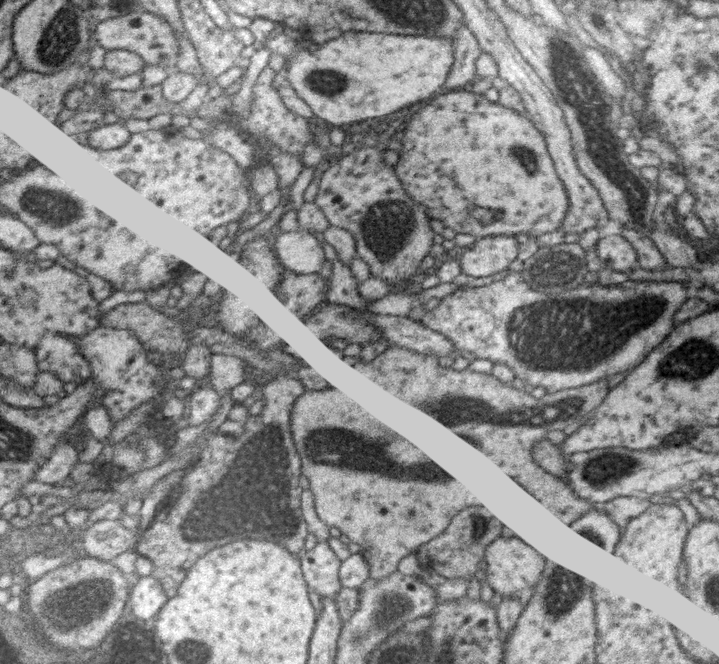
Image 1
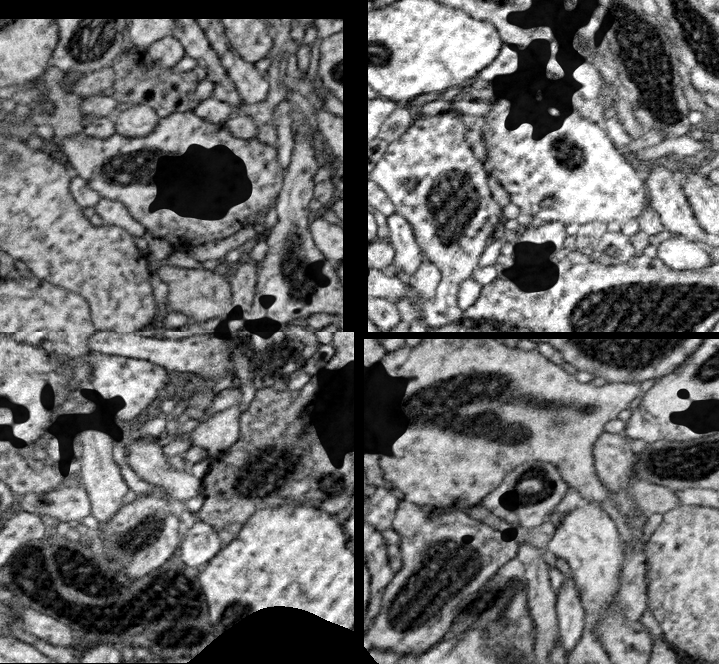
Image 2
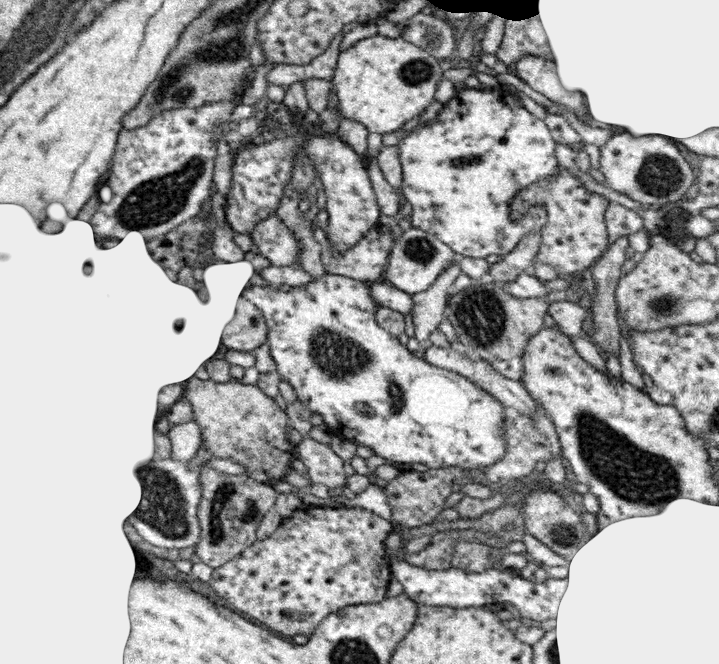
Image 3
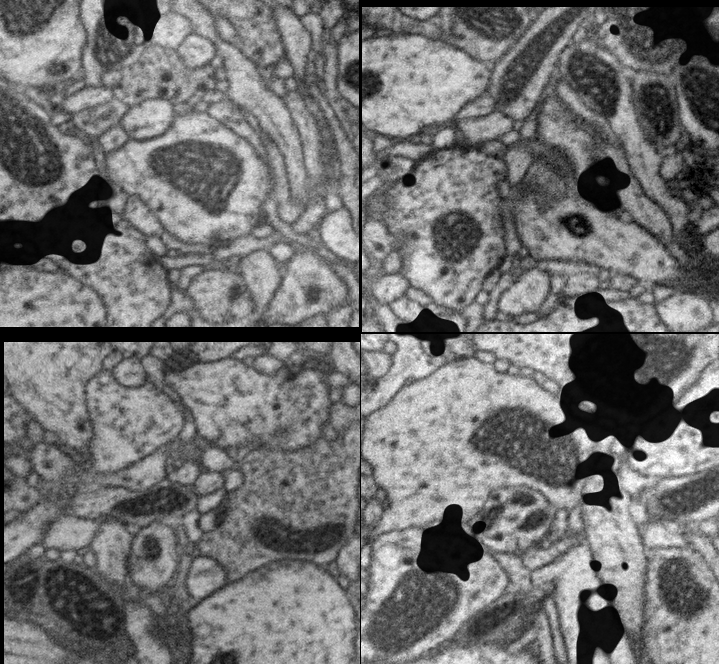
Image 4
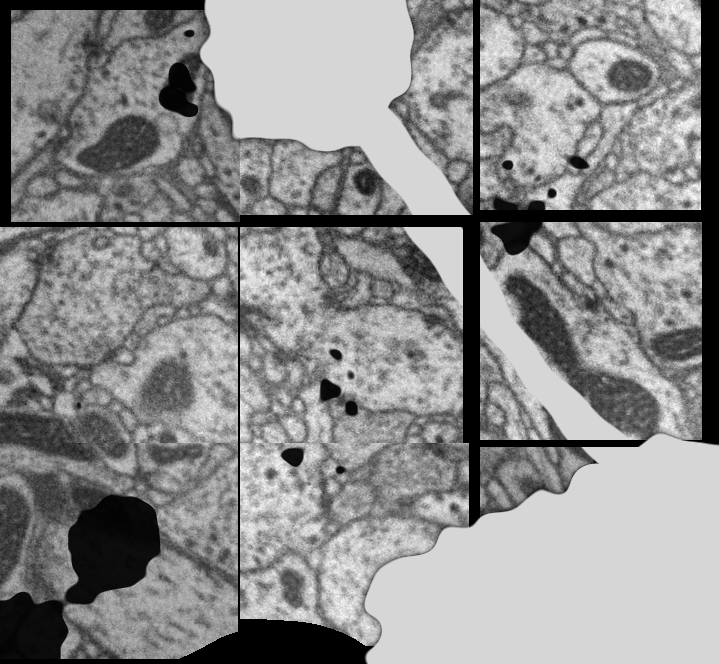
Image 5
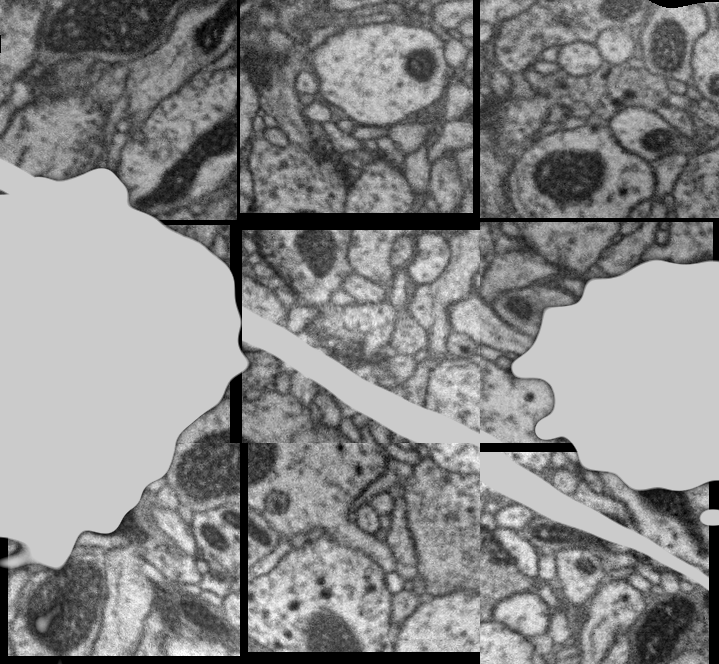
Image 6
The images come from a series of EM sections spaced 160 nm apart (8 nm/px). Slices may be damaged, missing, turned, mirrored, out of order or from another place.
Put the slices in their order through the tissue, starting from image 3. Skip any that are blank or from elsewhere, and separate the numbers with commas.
3, 5, 6, 4, 2, 1

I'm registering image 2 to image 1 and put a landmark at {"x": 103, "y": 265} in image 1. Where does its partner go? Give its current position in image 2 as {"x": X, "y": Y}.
{"x": 154, "y": 224}

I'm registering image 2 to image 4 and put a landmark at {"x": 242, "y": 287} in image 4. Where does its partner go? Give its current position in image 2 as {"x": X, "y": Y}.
{"x": 229, "y": 285}

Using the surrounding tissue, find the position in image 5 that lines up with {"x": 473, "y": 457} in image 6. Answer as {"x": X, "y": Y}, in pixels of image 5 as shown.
{"x": 400, "y": 397}

